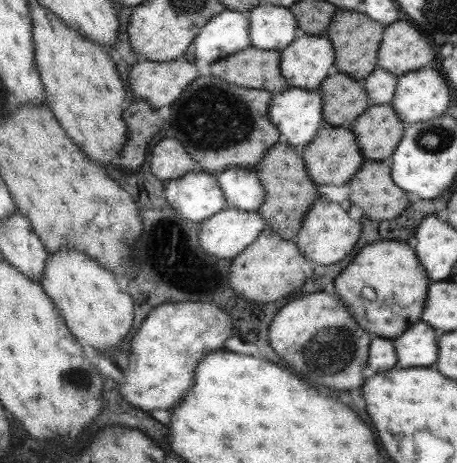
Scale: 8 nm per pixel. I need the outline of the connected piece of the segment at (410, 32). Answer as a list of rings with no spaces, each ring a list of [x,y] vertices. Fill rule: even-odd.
[[[405,22],[385,26],[376,52],[376,66],[401,76],[423,68],[433,58],[437,48]]]

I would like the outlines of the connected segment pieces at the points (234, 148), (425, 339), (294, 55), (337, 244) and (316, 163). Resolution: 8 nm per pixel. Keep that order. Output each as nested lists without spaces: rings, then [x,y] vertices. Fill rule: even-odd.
[[[200,64],[198,75],[169,105],[169,126],[173,130],[173,138],[179,140],[203,172],[218,174],[229,167],[253,168],[280,136],[267,116],[273,94],[266,90],[231,86],[210,72],[203,72],[205,68]]]
[[[419,320],[392,339],[395,351],[395,367],[434,367],[437,360],[435,332],[428,324]]]
[[[298,34],[279,53],[279,70],[289,87],[317,92],[325,77],[333,71],[333,47],[325,36]]]
[[[321,196],[321,198],[314,200],[307,209],[294,242],[299,252],[301,252],[301,256],[305,256],[307,260],[311,260],[311,264],[329,266],[329,264],[341,260],[351,250],[351,246],[355,244],[359,232],[361,232],[359,221],[351,222],[347,218],[345,210],[337,202],[331,202],[329,198]]]
[[[323,126],[318,128],[313,138],[304,147],[299,149],[299,155],[302,157],[306,172],[313,184],[333,184],[341,186],[345,184],[354,172],[363,164],[363,158],[359,152],[355,135],[351,129]]]

